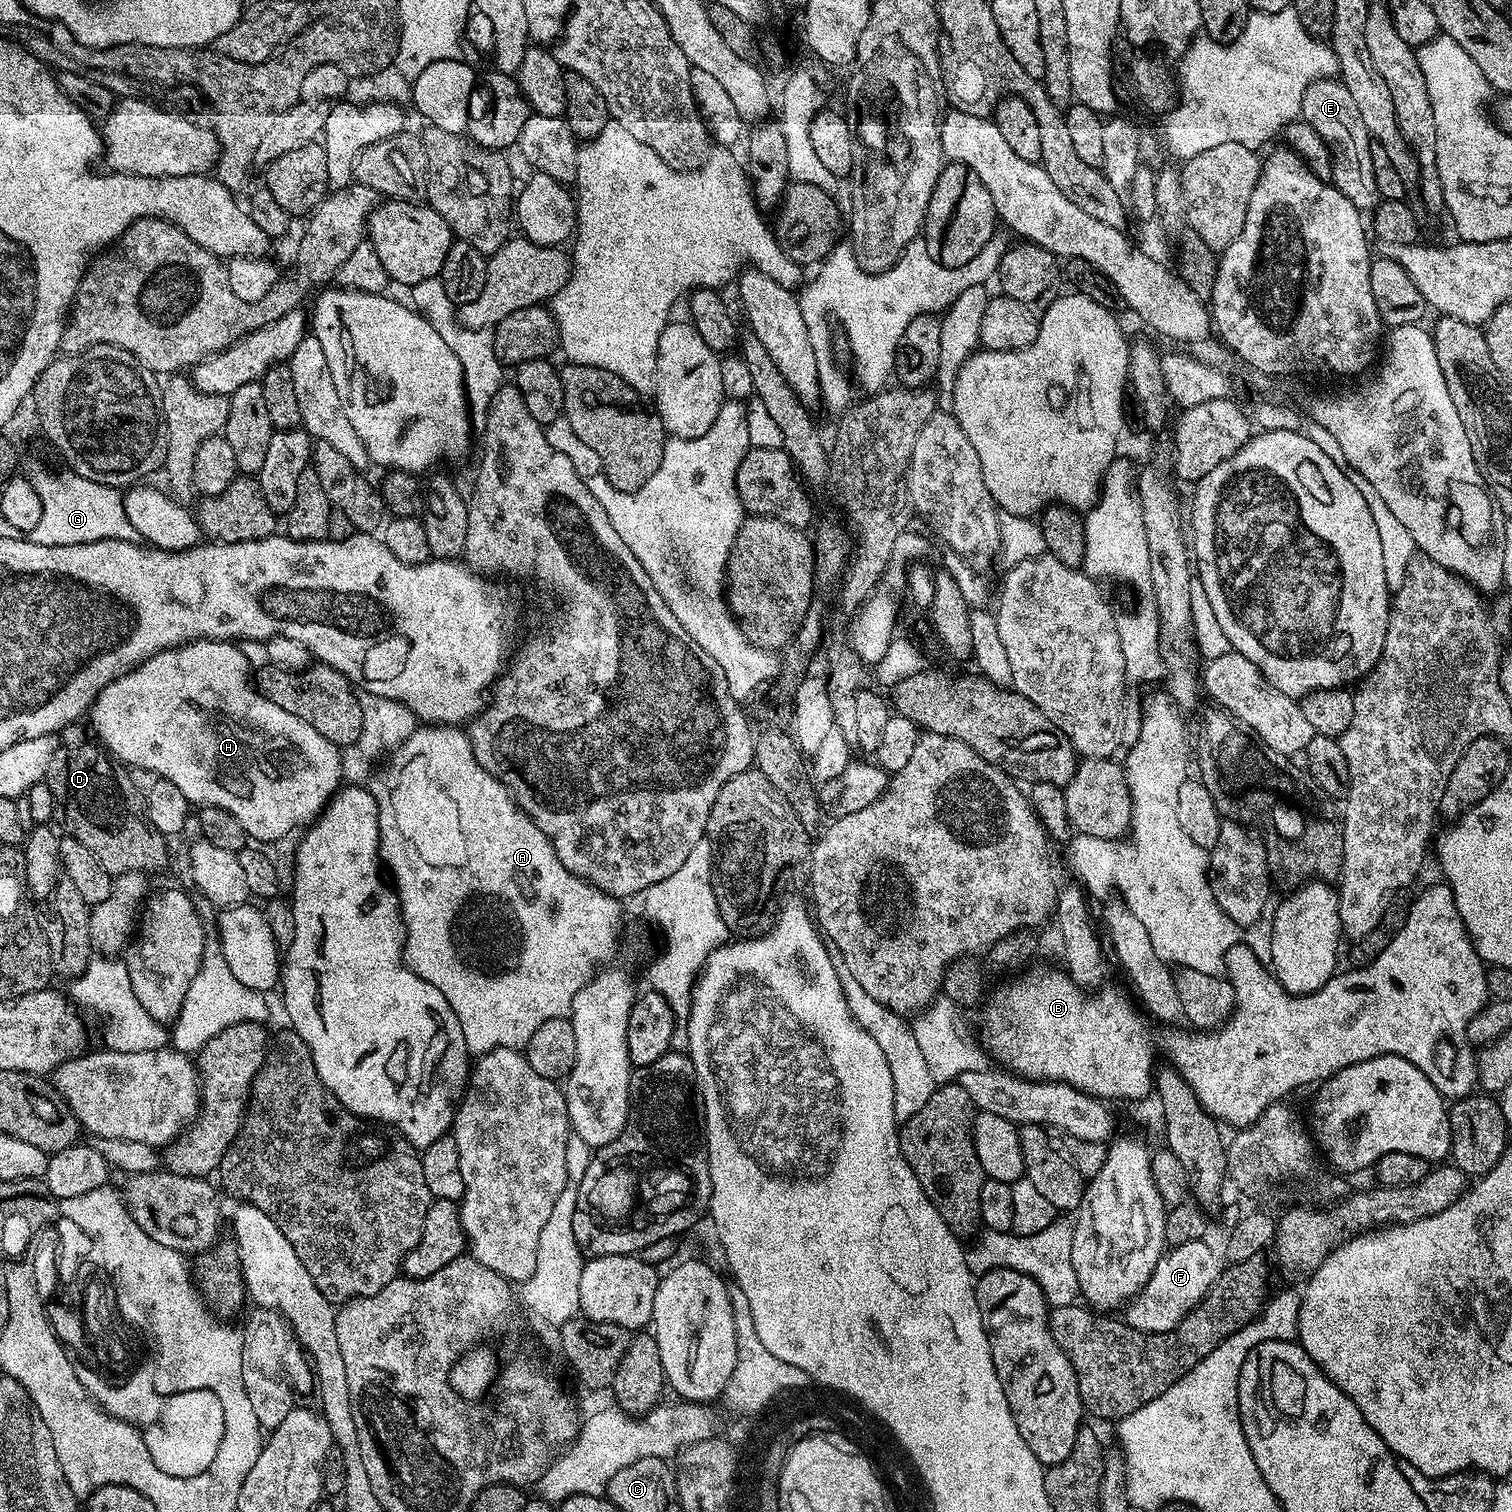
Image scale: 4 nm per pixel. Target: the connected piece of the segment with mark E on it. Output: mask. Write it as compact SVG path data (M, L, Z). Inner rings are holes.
M1338 78L1316 80L1302 94L1300 116L1324 141L1334 157L1331 183L1343 196L1350 198L1354 207L1375 209L1380 203L1378 186L1374 182L1374 162L1370 162L1370 146L1374 143L1362 122L1362 113L1354 103L1350 90Z

